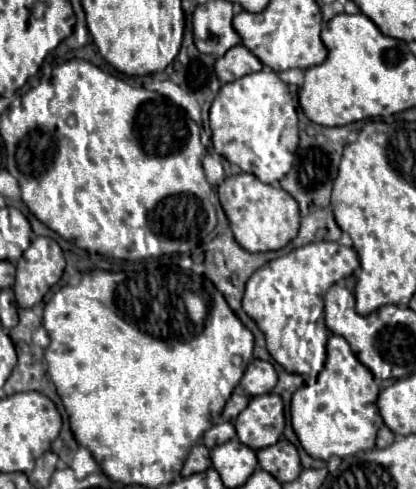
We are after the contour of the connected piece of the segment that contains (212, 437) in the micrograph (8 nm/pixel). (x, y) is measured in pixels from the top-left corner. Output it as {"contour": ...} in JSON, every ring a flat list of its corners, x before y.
{"contour":[[220,422,220,424,214,424,206,434,204,434,204,446,206,448,214,448,218,444,224,444,228,440,232,440,236,436,236,430,234,430,234,424,232,422]]}

